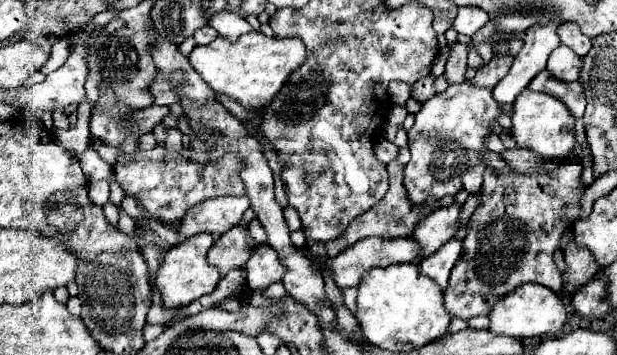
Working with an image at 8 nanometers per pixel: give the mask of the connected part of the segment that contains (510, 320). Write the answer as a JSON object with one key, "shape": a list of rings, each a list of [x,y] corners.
{"shape":[[[524,283],[514,289],[510,295],[502,297],[490,311],[490,331],[502,333],[508,337],[560,337],[566,325],[566,305],[558,293],[546,289],[538,283]]]}

